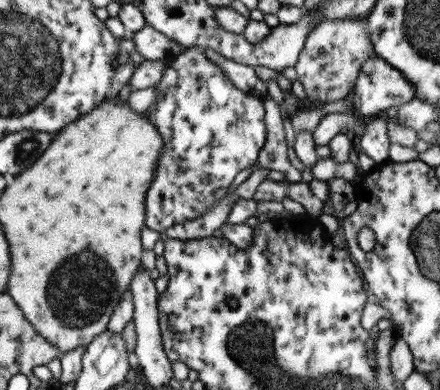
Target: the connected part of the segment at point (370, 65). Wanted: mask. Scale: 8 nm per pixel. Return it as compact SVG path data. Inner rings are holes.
M379 56L370 57L363 64L354 87L355 110L361 117L374 118L391 107L399 107L416 98L412 85L399 69Z

